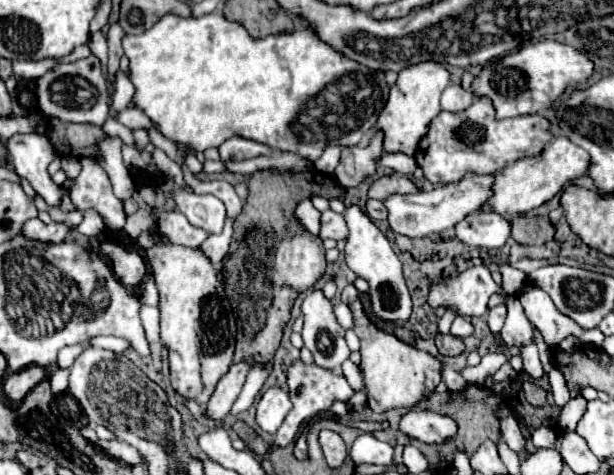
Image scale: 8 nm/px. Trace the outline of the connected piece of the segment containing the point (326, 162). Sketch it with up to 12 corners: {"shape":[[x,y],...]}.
{"shape":[[329,145],[315,161],[315,169],[331,175],[341,147]]}

